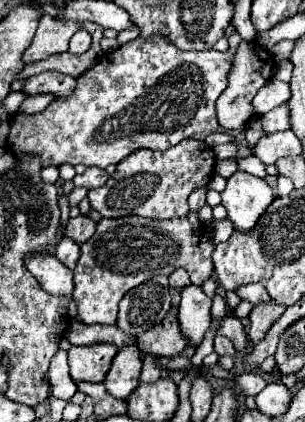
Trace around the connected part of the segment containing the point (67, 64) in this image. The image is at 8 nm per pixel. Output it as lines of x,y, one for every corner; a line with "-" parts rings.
84,21
81,23
83,27
87,27
87,31
91,33
93,37
93,43
89,47
89,51
85,51
83,55
73,55
73,53
57,53
57,55
51,55
43,61
35,61
35,63
27,63
27,67
21,71
21,77
27,79
27,77
33,77
41,71
47,71
47,69
55,69
55,71
61,71
61,73
67,73
67,75
73,75
73,77
79,77
83,75
87,69
91,69
99,57
103,57
103,51
99,47
99,39
103,37
103,29
91,21

